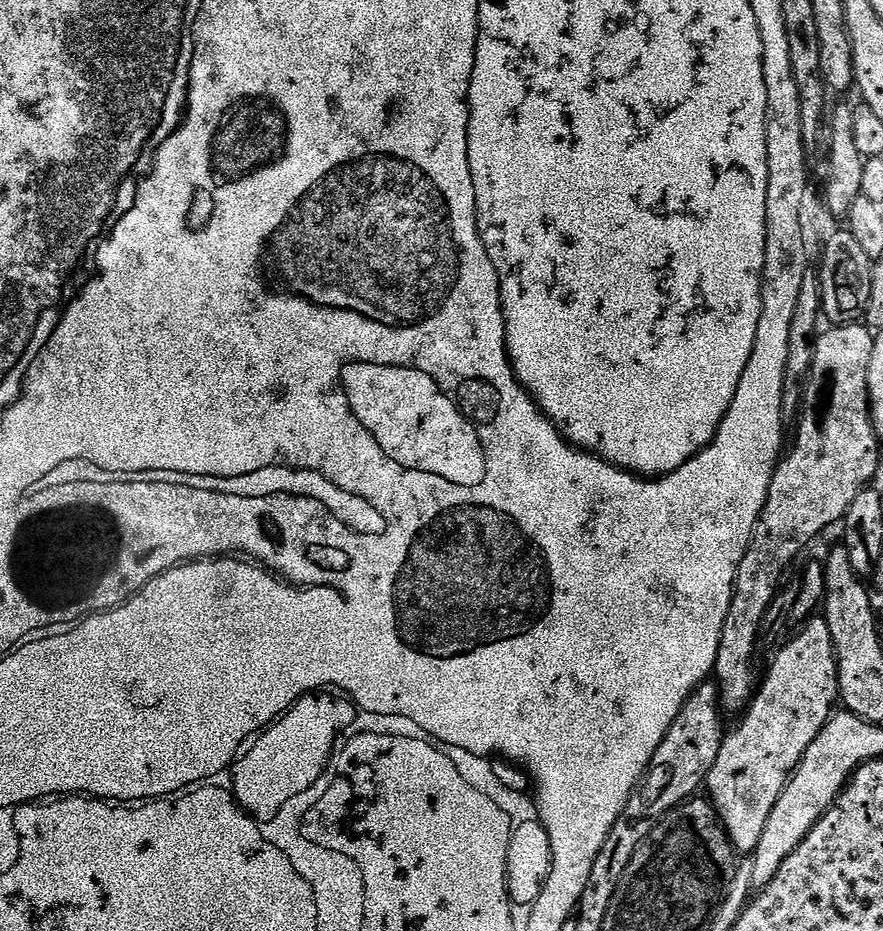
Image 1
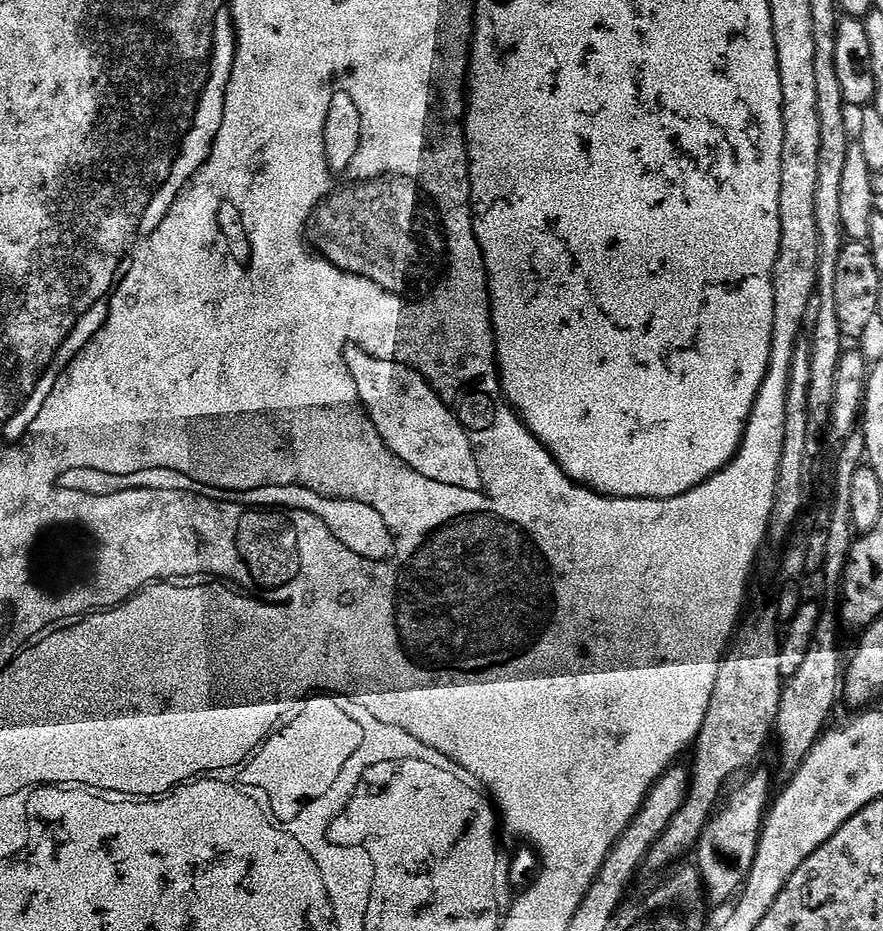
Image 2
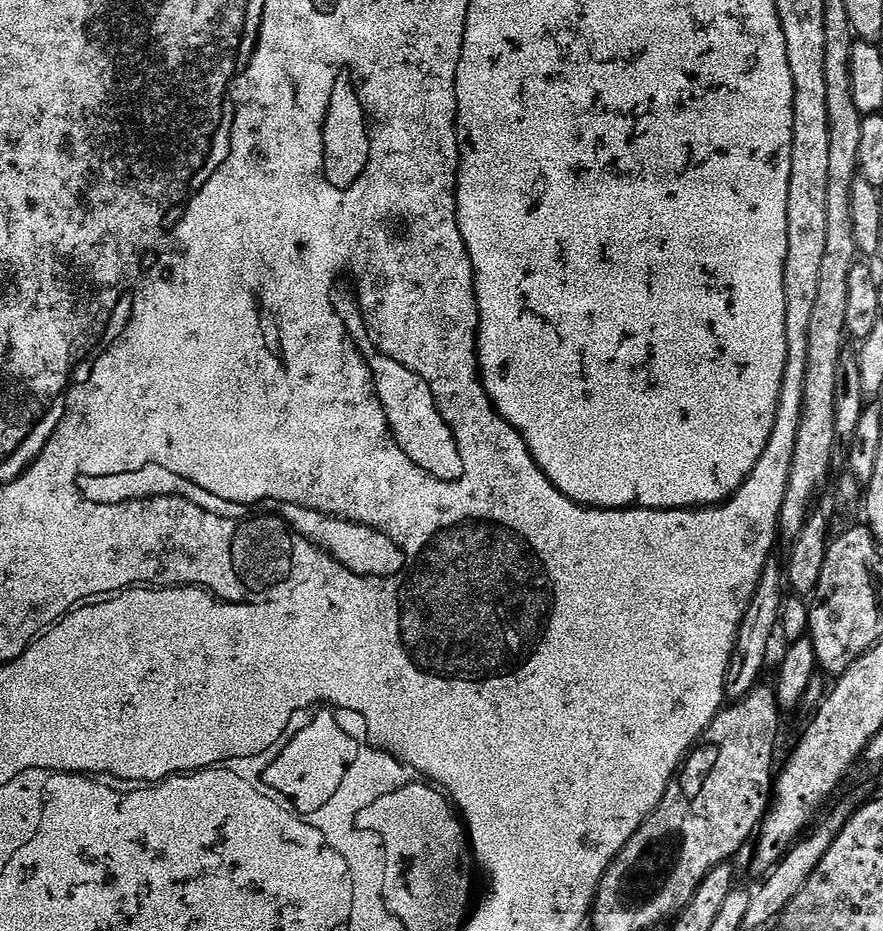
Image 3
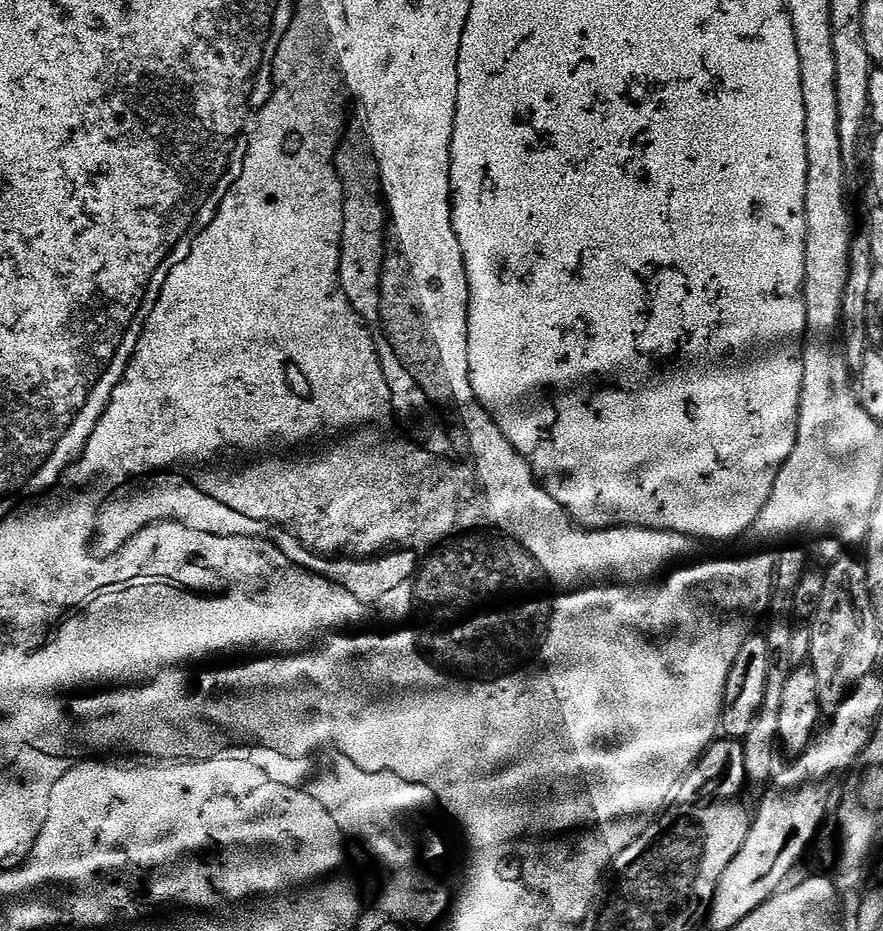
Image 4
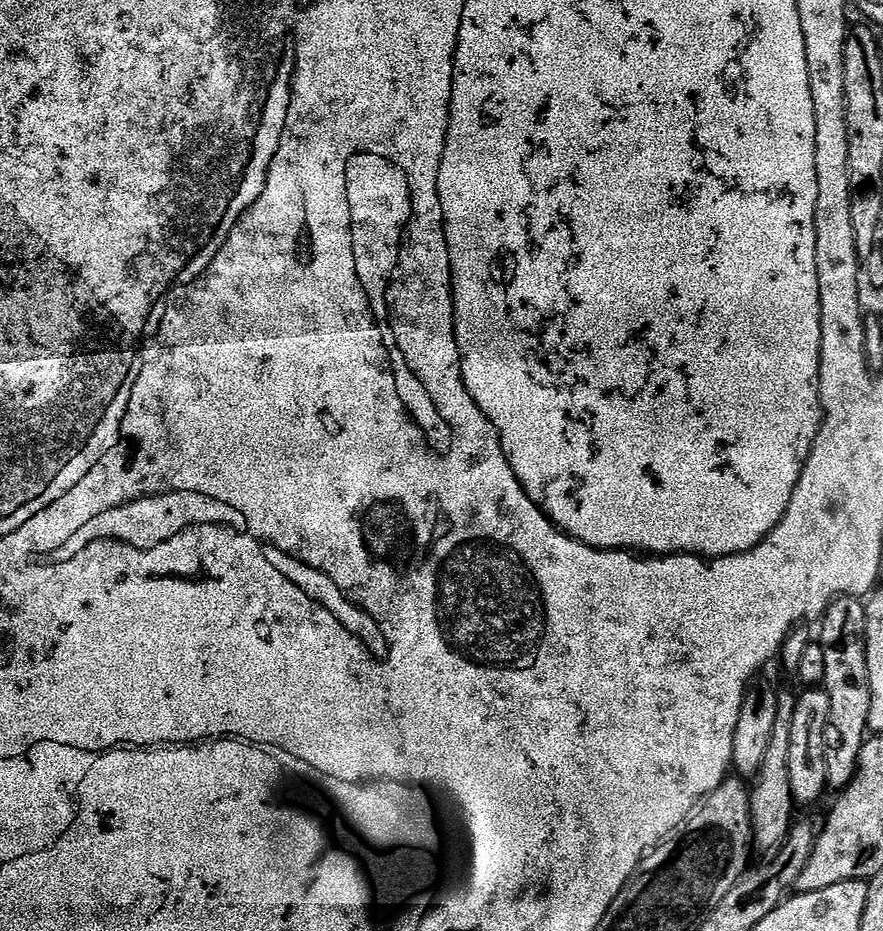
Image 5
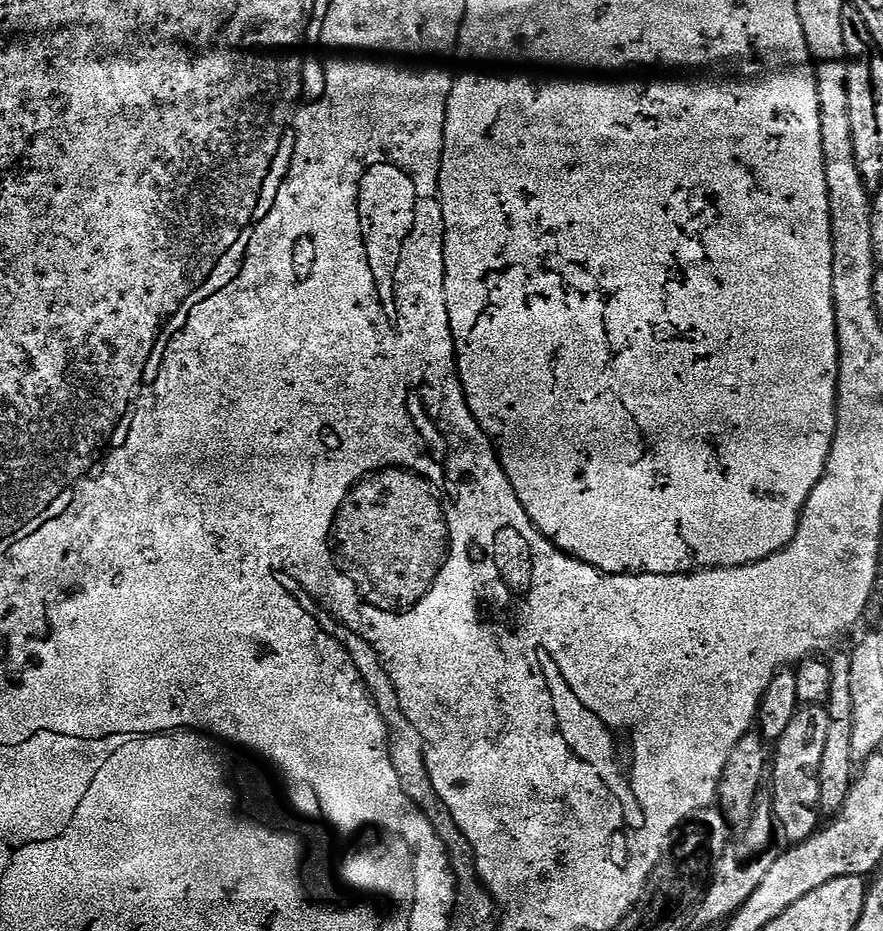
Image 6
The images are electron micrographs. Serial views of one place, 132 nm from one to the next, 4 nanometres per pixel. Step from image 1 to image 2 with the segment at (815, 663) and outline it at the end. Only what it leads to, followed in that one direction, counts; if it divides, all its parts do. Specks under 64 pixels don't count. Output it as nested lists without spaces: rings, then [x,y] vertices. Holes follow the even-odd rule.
[[[755,772],[745,775],[741,779],[745,780],[732,793],[729,791],[723,797],[718,811],[704,827],[700,842],[694,849],[694,863],[700,869],[700,877],[704,879],[704,891],[711,903],[713,900],[716,904],[724,904],[731,892],[732,895],[739,893],[754,866],[760,829],[764,826],[770,797],[773,795],[771,778],[764,772]]]

